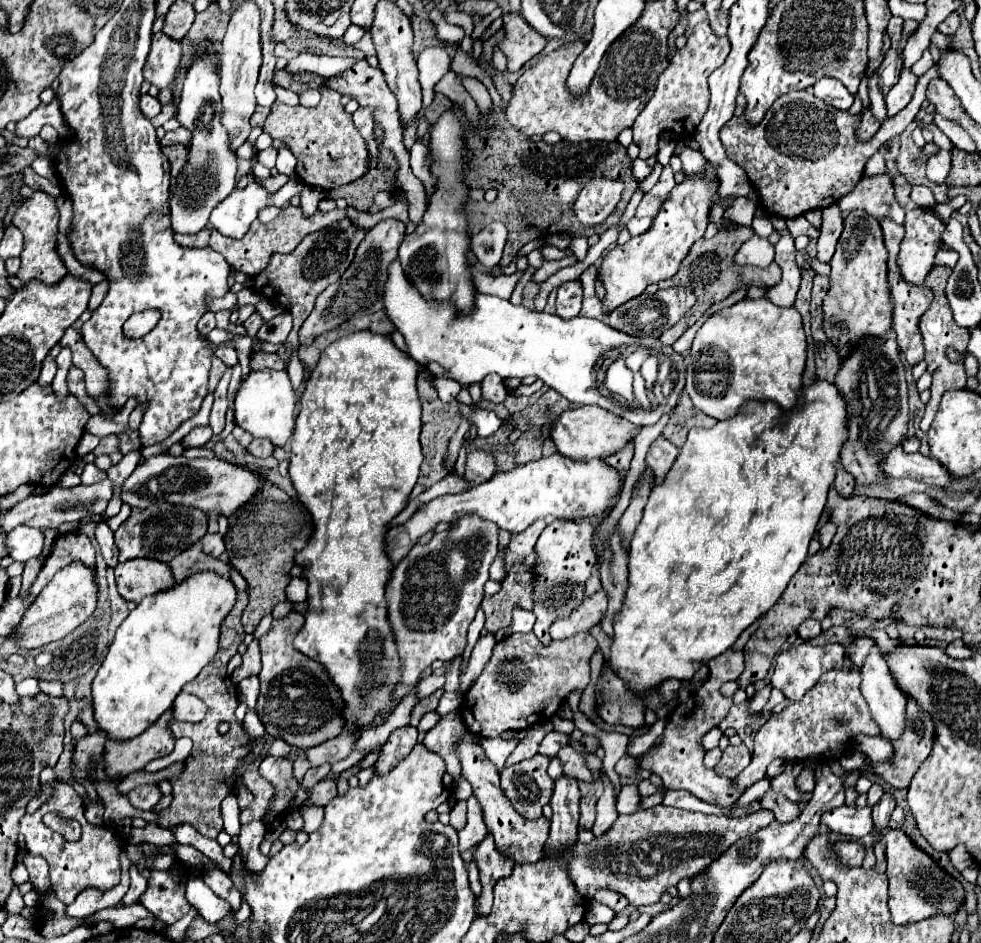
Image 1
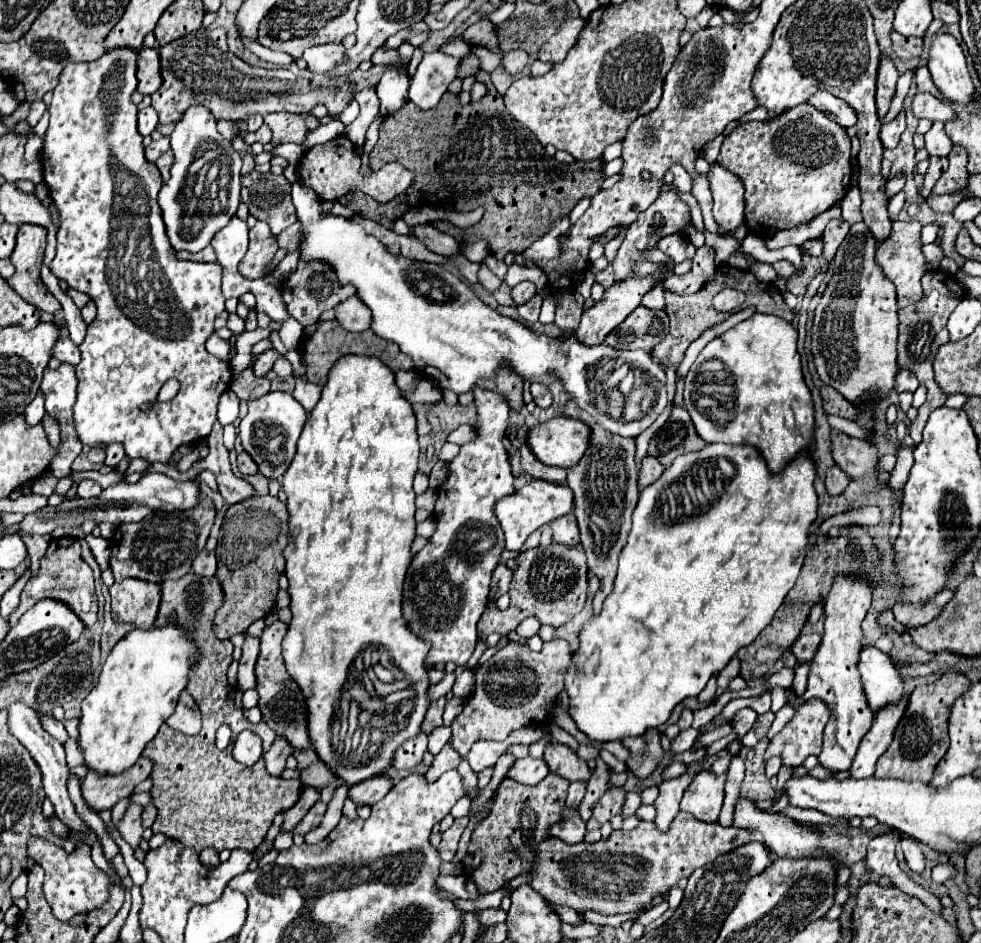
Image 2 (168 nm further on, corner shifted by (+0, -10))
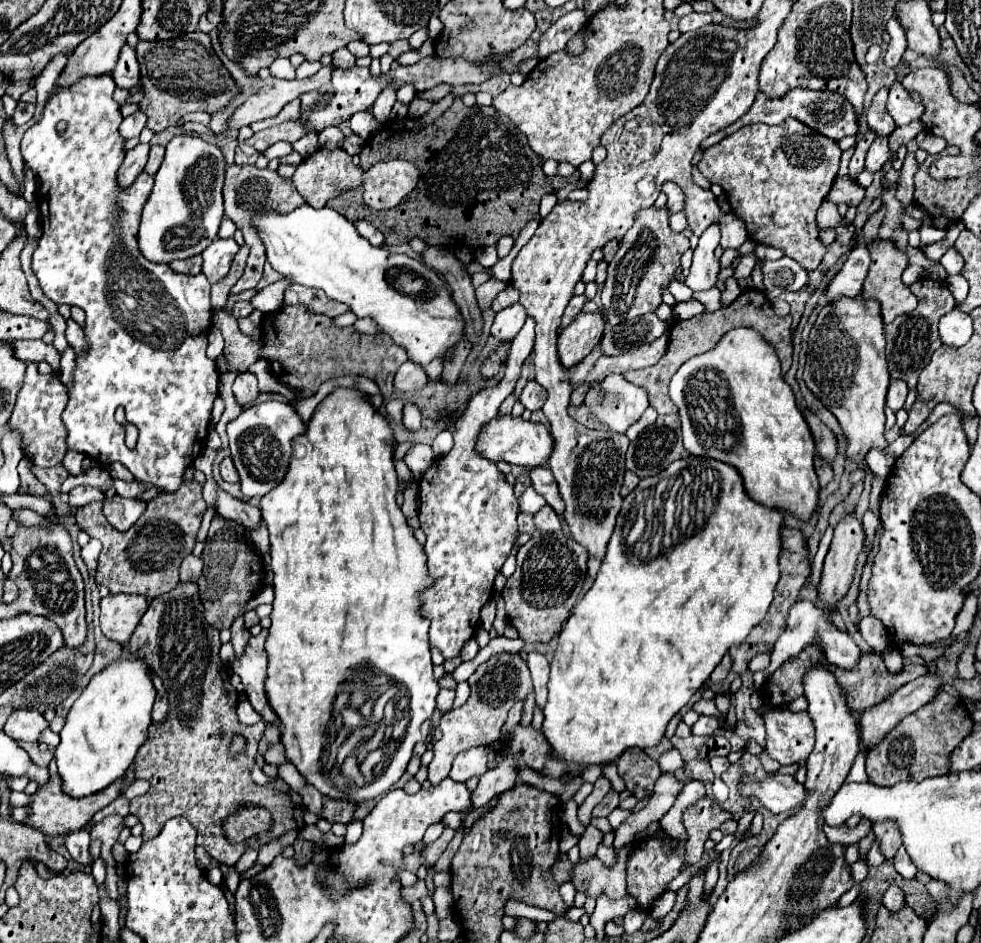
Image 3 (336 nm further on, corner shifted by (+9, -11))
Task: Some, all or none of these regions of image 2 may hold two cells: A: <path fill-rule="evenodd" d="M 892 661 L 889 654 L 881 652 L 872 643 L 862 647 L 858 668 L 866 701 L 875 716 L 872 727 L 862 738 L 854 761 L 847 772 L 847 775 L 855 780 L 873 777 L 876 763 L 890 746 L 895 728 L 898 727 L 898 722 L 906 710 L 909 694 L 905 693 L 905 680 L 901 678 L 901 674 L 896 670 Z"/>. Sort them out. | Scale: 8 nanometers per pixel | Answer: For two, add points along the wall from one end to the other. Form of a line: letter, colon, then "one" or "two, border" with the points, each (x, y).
A: two, border (905, 693), (899, 701), (886, 705), (874, 712)

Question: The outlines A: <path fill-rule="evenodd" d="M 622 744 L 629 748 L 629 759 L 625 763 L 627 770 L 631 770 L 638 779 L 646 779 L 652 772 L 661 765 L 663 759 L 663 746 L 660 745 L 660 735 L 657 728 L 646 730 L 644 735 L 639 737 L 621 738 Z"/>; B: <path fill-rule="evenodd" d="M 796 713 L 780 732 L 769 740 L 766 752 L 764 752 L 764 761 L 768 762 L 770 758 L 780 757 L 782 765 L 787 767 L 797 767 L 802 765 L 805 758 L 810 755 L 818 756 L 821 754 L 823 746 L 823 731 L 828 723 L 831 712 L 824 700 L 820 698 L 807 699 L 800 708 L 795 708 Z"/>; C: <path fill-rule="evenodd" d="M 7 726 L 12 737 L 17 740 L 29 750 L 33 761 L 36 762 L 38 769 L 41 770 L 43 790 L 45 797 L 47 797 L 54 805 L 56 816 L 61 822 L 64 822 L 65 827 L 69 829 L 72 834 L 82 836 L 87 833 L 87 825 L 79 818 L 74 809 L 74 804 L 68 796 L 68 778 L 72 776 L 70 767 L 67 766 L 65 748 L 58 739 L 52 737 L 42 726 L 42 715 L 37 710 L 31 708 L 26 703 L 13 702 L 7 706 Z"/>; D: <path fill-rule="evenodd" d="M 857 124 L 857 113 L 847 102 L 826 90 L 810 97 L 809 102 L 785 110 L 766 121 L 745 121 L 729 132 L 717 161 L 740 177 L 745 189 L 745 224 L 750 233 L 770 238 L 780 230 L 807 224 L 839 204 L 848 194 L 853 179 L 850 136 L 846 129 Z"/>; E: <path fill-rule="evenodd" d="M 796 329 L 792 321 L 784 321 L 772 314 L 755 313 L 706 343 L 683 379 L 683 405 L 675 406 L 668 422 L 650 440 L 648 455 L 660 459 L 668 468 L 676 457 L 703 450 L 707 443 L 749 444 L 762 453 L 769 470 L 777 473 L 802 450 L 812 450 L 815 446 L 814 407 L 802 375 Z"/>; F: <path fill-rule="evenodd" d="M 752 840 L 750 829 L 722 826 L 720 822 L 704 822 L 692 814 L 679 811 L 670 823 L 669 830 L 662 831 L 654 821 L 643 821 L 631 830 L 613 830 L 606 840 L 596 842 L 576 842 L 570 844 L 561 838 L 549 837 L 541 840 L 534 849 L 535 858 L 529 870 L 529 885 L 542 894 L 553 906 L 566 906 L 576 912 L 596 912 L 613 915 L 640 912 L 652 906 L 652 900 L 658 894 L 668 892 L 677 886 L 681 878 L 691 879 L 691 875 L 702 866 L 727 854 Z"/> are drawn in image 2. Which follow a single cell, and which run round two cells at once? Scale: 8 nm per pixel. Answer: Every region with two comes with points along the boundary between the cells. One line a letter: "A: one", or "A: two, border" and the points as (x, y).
A: one
B: one
C: one
D: two, border (808, 103), (814, 105), (845, 129)
E: two, border (683, 404), (683, 407), (691, 417), (695, 431), (707, 442)
F: one

